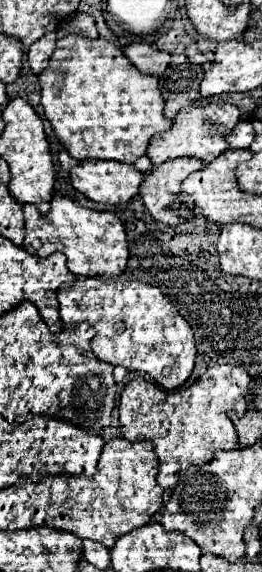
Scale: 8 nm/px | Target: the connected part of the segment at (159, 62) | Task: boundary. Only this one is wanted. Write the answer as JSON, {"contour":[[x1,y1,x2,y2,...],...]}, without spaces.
{"contour":[[132,42,124,48,124,54,130,58,130,62,142,72,142,74,152,74,160,76,170,64,170,54,152,48,146,42]]}

